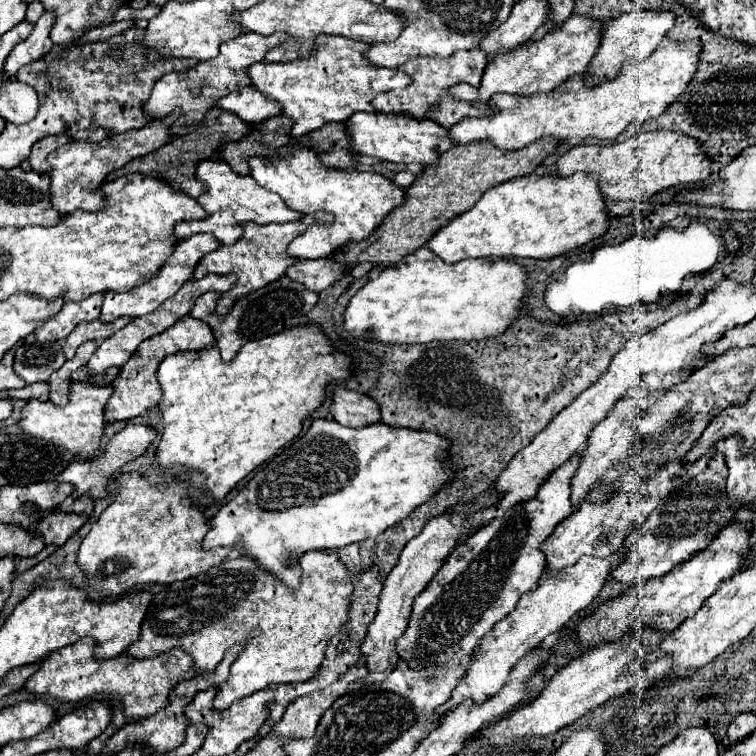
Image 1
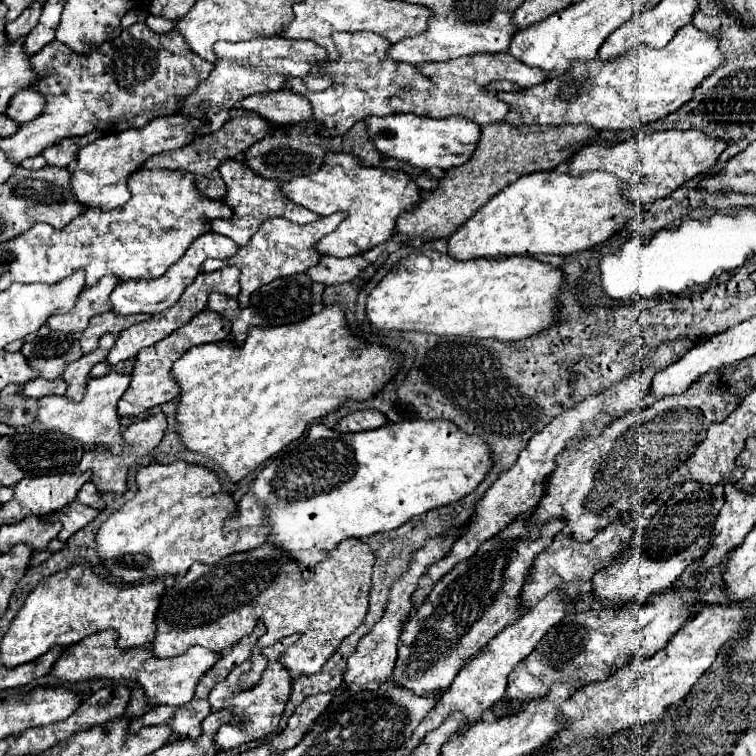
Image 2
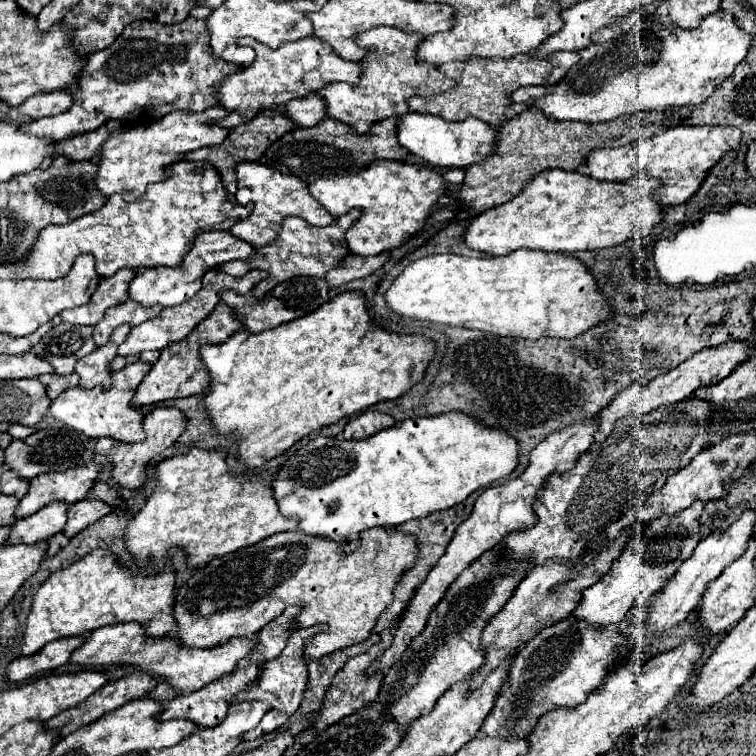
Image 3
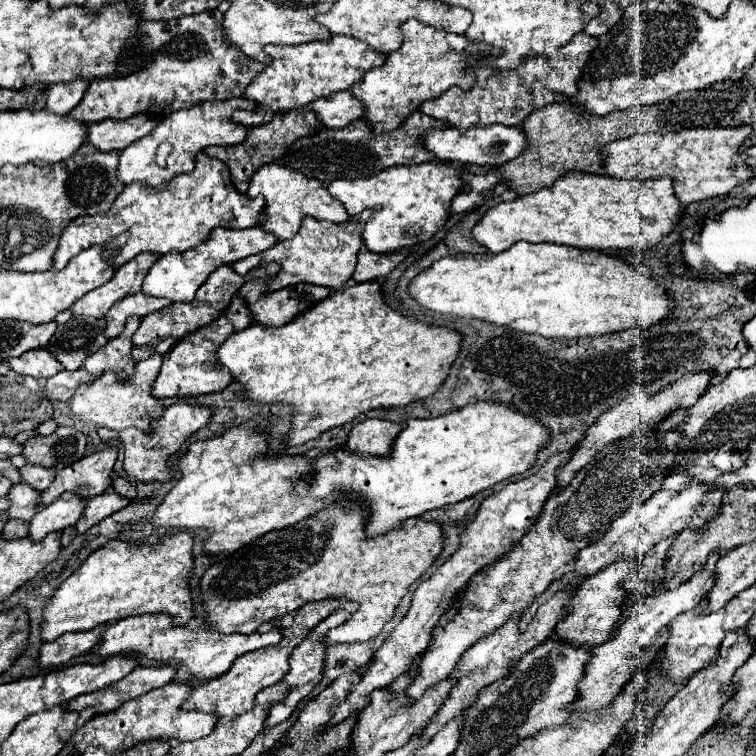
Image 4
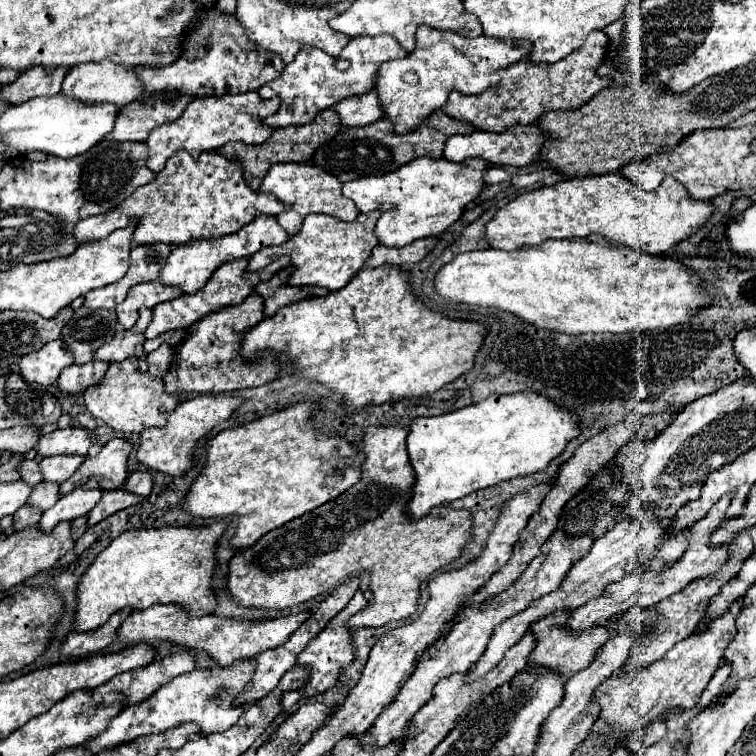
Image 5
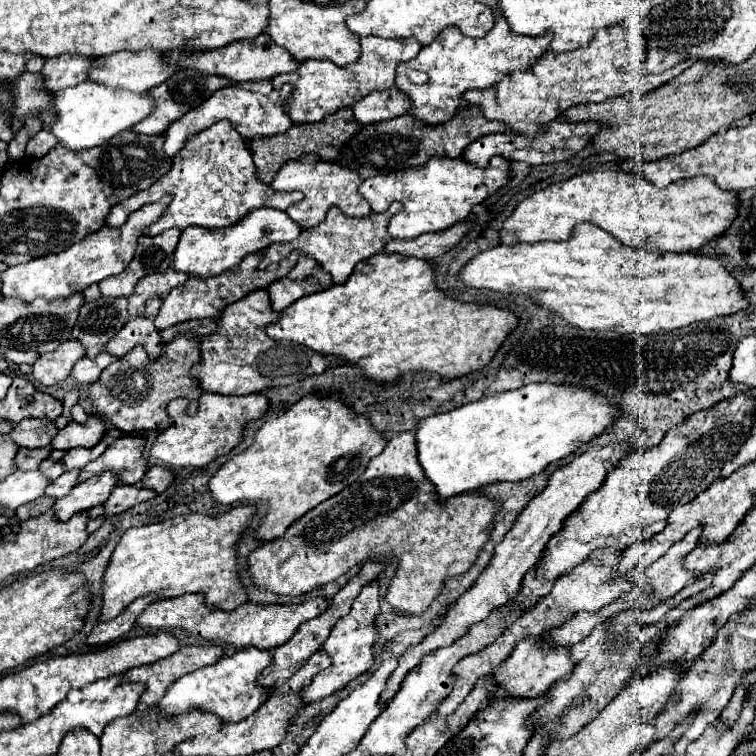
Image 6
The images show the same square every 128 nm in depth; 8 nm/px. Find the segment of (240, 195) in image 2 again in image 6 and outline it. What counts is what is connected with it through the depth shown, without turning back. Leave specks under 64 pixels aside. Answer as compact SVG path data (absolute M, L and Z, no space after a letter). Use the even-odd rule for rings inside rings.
M302 156L298 160L290 160L288 164L282 166L282 170L276 174L276 180L270 184L272 188L276 190L286 190L286 192L300 191L304 192L304 200L298 202L298 204L292 204L288 208L288 216L300 224L302 228L312 228L316 224L320 224L326 216L326 210L334 204L338 204L338 208L346 214L346 216L358 216L358 214L364 214L366 212L366 206L368 202L360 196L358 192L358 186L360 186L362 178L358 172L354 170L348 170L340 164L334 164L334 162L324 162L324 160L318 160L318 156ZM334 188L338 188L338 198L332 196ZM328 192L330 192L330 198L328 198ZM342 198L348 200L348 204L344 206ZM330 200L330 202L328 202Z

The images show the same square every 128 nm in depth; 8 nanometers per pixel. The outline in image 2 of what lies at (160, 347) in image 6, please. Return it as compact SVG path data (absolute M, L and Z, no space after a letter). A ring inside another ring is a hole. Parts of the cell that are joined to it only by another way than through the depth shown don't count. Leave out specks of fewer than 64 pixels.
M104 334L102 338L100 338L100 346L94 350L94 352L90 352L90 354L84 354L80 360L76 360L76 364L70 364L66 370L64 370L64 380L68 382L68 396L72 398L72 400L82 400L84 398L84 392L86 392L86 384L88 384L88 380L90 380L90 370L92 370L92 366L94 364L98 364L98 362L102 362L104 360L104 356L108 356L108 352L110 352L110 348L114 346L114 342L116 342L116 338L112 336L112 334Z

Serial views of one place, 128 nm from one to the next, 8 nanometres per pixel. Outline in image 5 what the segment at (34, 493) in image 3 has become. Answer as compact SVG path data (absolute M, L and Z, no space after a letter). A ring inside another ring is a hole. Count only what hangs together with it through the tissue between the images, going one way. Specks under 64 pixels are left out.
M112 438L94 458L88 458L70 480L62 484L62 494L72 492L86 480L96 478L102 490L116 490L126 484L128 478L128 456L132 442L126 438Z

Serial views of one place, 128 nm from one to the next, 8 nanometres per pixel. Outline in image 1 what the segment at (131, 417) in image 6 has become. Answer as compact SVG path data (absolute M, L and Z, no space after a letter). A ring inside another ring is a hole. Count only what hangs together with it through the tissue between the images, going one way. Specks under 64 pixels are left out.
M74 382L70 388L70 402L66 406L56 406L50 400L28 400L28 404L22 410L22 418L18 426L32 436L40 436L42 440L52 440L52 444L60 444L68 448L78 458L92 458L100 452L100 438L104 434L104 408L108 404L108 398L112 396L114 388L110 384L100 386L94 382Z

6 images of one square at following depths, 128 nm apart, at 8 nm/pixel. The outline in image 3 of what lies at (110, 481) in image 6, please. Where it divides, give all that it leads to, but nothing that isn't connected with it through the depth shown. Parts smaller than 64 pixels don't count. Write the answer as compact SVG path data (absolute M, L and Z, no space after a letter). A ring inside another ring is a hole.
M54 500L52 504L46 504L40 508L40 512L20 518L16 524L12 524L12 532L8 542L10 544L34 544L38 540L48 540L50 536L64 530L68 520L68 504Z

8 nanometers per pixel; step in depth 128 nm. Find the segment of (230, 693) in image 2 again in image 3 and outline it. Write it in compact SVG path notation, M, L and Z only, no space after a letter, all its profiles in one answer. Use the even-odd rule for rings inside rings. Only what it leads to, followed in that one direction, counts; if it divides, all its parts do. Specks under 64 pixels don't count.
M318 624L318 626L312 626L312 628L300 628L298 632L294 632L294 634L290 636L286 648L282 650L280 658L276 658L276 660L272 660L272 662L266 662L266 664L262 666L258 684L256 684L252 690L248 690L248 692L244 692L244 694L240 694L240 696L236 698L236 702L244 702L244 700L264 700L264 702L272 704L272 710L264 714L262 722L260 722L254 730L250 730L248 734L244 734L244 740L256 740L256 738L262 736L262 734L270 734L270 732L278 730L278 728L298 710L298 706L300 706L300 702L302 702L302 696L304 696L304 690L306 690L306 686L308 686L308 664L306 664L306 660L304 660L306 640L308 640L310 636L314 636L314 634L318 634L318 632L326 632L326 630L328 630L326 624Z

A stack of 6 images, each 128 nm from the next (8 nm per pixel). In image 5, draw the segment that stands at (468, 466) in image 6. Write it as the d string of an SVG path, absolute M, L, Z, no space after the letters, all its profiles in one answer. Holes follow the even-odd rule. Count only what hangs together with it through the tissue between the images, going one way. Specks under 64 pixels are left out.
M516 392L506 396L488 396L478 404L470 404L466 408L432 416L432 418L414 418L408 436L408 454L416 472L414 496L408 502L410 518L418 520L426 516L434 506L454 502L470 492L480 488L488 488L500 484L504 480L512 480L518 476L528 476L536 472L544 472L550 460L560 456L568 444L568 440L580 434L580 418L578 414L556 408L552 400L540 396L536 392Z

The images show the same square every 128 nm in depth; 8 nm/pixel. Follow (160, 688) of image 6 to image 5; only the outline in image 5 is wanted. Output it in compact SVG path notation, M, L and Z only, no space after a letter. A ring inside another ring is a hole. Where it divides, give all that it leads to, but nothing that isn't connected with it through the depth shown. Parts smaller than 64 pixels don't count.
M176 652L170 654L166 658L160 658L152 664L148 664L146 668L138 668L134 670L134 680L130 684L130 688L124 690L126 696L126 704L140 704L144 700L148 700L162 684L170 682L172 678L184 674L184 672L192 672L196 668L196 658L190 652Z

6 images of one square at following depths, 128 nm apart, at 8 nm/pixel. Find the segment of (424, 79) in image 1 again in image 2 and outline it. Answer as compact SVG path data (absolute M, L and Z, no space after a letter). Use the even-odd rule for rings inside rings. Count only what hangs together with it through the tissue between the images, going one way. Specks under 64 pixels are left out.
M504 52L504 54L472 54L472 56L448 60L448 62L428 62L428 64L418 66L418 70L434 82L432 92L428 92L430 102L434 100L434 112L426 112L424 116L430 116L430 118L466 116L480 126L486 126L492 122L502 122L510 110L510 106L506 102L500 102L496 98L494 90L486 90L488 84L492 84L494 80L510 80L520 88L528 88L528 86L540 84L548 76L548 72L544 72L540 68L530 68L530 66L522 64L520 60L516 60L508 52Z

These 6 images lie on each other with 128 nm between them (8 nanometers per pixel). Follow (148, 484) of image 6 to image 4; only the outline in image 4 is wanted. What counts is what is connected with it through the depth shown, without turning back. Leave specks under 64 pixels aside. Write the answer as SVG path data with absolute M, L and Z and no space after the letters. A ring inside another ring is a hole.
M114 478L114 482L112 482L108 492L118 492L118 494L122 494L126 498L134 498L136 496L136 490L132 488L132 484L126 478Z

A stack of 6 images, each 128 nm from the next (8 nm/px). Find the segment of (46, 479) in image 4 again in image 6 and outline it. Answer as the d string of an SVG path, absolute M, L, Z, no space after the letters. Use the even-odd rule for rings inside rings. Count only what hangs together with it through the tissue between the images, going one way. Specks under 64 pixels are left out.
M98 442L94 448L72 448L70 452L66 452L66 456L62 458L64 462L64 470L74 470L74 468L84 468L88 462L96 460L100 454L104 454L106 450L106 442Z

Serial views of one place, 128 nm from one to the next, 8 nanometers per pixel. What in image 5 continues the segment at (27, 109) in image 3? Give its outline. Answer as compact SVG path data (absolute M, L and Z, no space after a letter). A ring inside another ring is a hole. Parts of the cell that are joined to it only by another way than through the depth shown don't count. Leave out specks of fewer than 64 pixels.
M100 62L100 64L80 64L80 68L72 68L72 72L66 76L62 84L62 92L70 94L78 100L90 100L90 102L112 102L118 106L126 106L144 92L144 84L136 76L132 66L112 64L112 62Z

